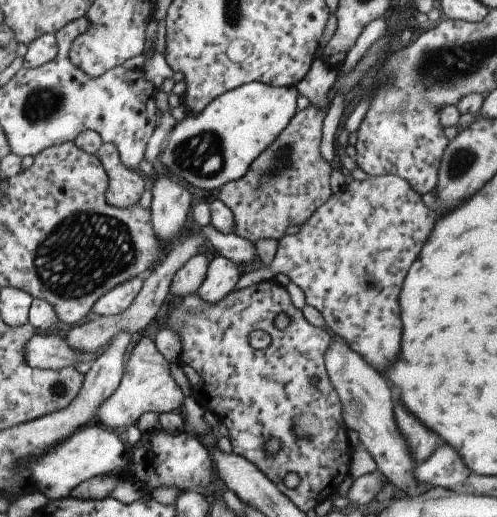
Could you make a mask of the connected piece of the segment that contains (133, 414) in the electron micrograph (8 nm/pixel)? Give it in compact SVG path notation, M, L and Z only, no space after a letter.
M142 338L132 349L129 360L125 365L125 374L116 390L108 401L103 402L99 409L98 421L109 429L133 426L140 421L144 413L161 414L178 409L185 405L186 398L178 387L174 375L170 373L172 363L158 351L156 343L149 338Z

